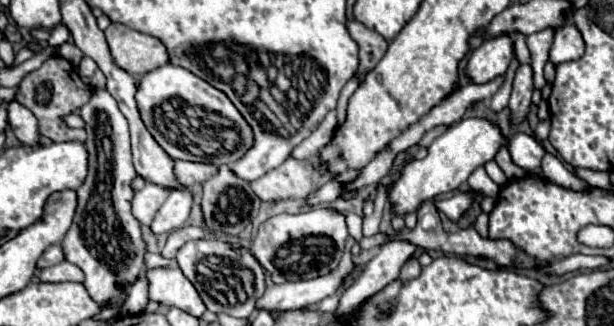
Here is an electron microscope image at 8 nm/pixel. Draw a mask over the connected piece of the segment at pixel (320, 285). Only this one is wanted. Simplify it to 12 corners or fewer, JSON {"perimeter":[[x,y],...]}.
{"perimeter":[[353,260],[327,276],[265,288],[257,310],[295,310],[333,294]]}

